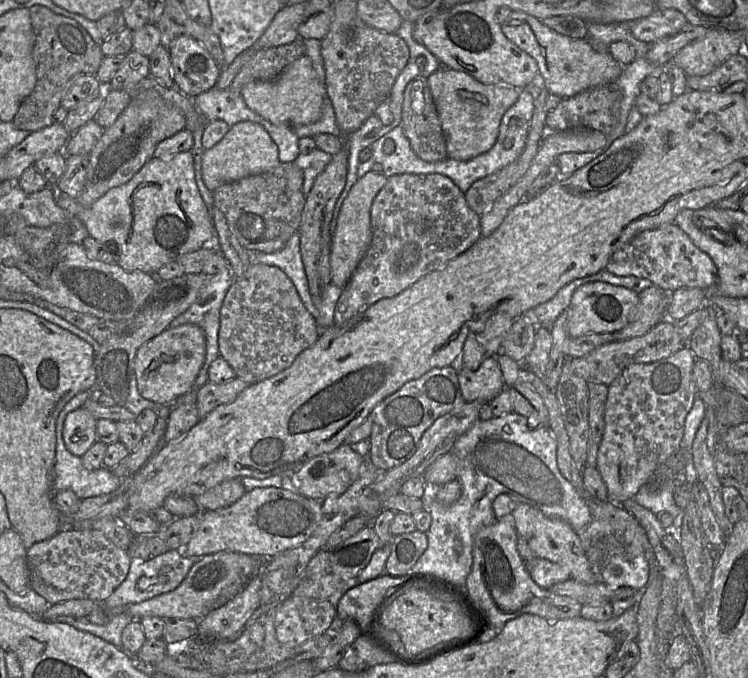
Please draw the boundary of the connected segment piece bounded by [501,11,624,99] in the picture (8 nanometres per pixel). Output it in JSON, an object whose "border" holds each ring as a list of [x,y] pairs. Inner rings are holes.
{"border":[[[512,11],[501,24],[501,30],[511,42],[535,59],[547,91],[562,99],[593,87],[614,83],[624,70],[624,66],[609,51],[598,52],[587,39],[561,35],[541,20],[520,11]]]}

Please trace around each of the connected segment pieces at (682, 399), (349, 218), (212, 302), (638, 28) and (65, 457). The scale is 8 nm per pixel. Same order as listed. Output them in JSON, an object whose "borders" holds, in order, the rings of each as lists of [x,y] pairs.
{"borders":[[[[685,346],[659,361],[627,366],[609,385],[597,469],[611,501],[623,504],[632,499],[658,466],[681,448],[686,417],[698,393],[693,379],[695,360],[691,348]]],[[[369,172],[357,180],[345,199],[331,240],[330,275],[333,285],[344,288],[366,254],[372,241],[371,207],[386,183],[383,174]]],[[[228,263],[220,273],[206,277],[206,284],[200,288],[195,302],[169,324],[169,328],[187,323],[195,324],[203,330],[206,338],[204,362],[209,366],[220,357],[218,349],[220,309],[232,282],[233,273]]],[[[656,9],[649,16],[631,22],[632,35],[645,43],[674,35],[687,24],[686,17],[676,9]]],[[[96,380],[93,387],[88,390],[79,392],[74,397],[72,397],[62,408],[60,411],[57,420],[56,420],[56,428],[55,428],[55,435],[56,435],[56,444],[55,444],[55,463],[54,463],[54,481],[52,485],[53,492],[58,490],[71,490],[75,493],[75,495],[80,499],[86,499],[94,496],[105,495],[113,490],[115,490],[120,484],[122,479],[117,477],[112,473],[111,470],[107,468],[100,467],[95,470],[88,470],[83,466],[82,458],[71,454],[63,441],[62,438],[62,430],[63,424],[66,416],[71,411],[81,407],[83,403],[89,399],[90,394],[96,388]]]]}

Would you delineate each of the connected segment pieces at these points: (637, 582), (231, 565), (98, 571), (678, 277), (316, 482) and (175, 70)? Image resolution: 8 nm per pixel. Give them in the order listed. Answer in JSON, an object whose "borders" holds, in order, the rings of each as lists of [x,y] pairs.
{"borders":[[[[643,555],[633,559],[630,563],[626,557],[612,558],[604,569],[604,574],[600,571],[600,580],[605,584],[612,584],[611,590],[620,587],[631,587],[642,592],[650,580],[650,568]]],[[[220,551],[201,557],[193,564],[181,584],[174,590],[149,600],[130,604],[125,611],[133,618],[159,617],[169,619],[194,619],[199,621],[212,610],[228,603],[248,585],[259,572],[267,556],[252,556],[239,552]]],[[[63,527],[54,536],[34,543],[26,551],[30,588],[50,604],[71,599],[103,602],[124,581],[131,557],[97,530]]],[[[675,223],[645,230],[615,250],[605,270],[617,276],[635,276],[651,281],[667,292],[679,288],[715,287],[718,269],[711,257],[698,248],[690,237]]],[[[342,444],[332,452],[302,463],[290,478],[297,488],[297,494],[322,501],[328,496],[339,495],[347,490],[359,476],[362,459],[348,444]]],[[[179,35],[168,50],[174,87],[181,93],[194,98],[215,86],[222,68],[196,39]]]]}

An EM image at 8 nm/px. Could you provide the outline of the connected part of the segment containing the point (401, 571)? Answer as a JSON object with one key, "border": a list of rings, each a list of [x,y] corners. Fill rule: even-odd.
{"border":[[[414,530],[394,536],[389,544],[390,554],[385,563],[385,573],[392,577],[404,577],[426,550],[427,537],[425,533]]]}

